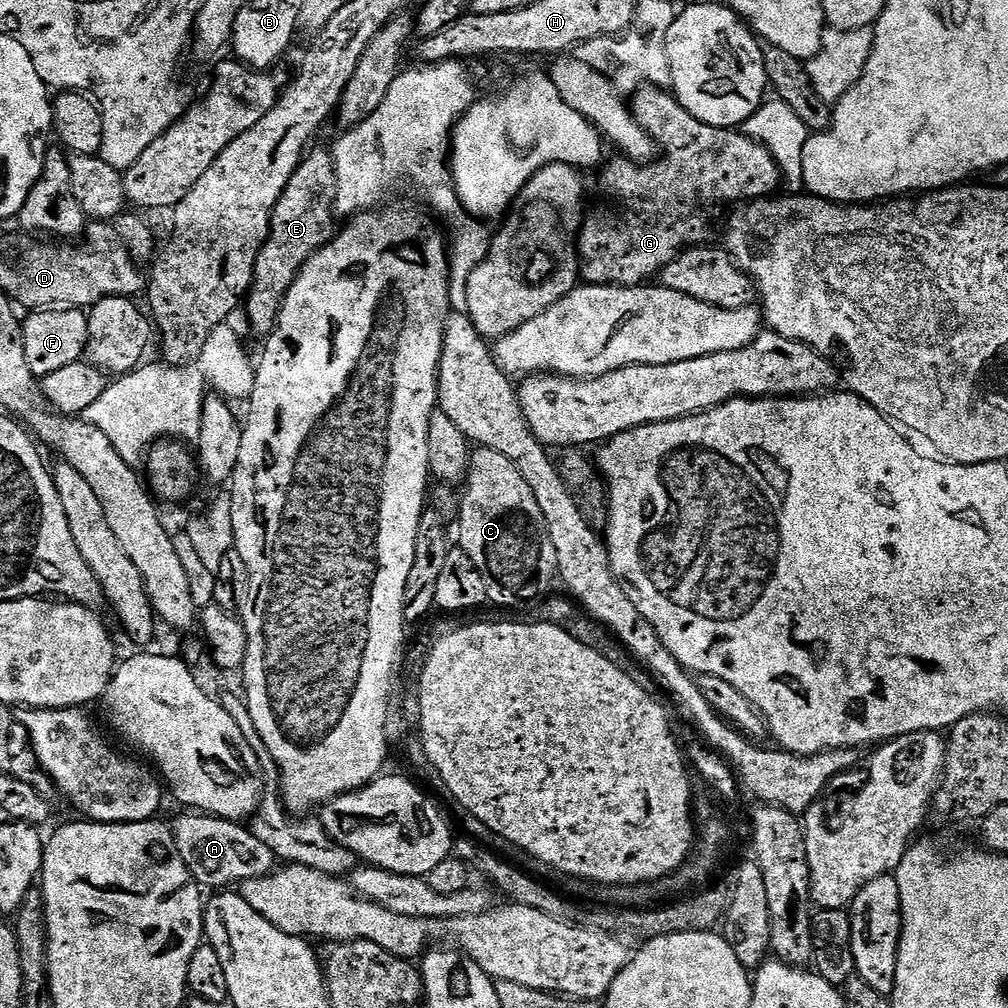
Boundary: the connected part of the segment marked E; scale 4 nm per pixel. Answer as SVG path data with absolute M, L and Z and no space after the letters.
M309 151L294 170L282 198L278 198L274 206L272 225L256 259L252 287L246 297L246 311L256 336L266 338L276 329L280 308L294 278L300 273L300 267L332 240L338 228L335 203L336 163L332 160L331 151Z

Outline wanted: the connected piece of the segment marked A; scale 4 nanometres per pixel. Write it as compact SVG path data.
M197 811L184 815L188 816L178 817L176 824L171 825L172 837L176 840L178 854L201 889L228 890L231 884L239 886L250 878L268 876L277 867L278 858L262 838L255 836L251 827Z

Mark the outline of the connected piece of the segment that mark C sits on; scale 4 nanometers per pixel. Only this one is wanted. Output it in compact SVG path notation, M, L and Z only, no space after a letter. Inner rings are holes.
M477 447L472 452L467 484L468 489L460 500L458 546L470 554L470 562L478 566L486 582L489 601L501 609L539 601L549 591L552 580L554 584L557 579L556 555L554 542L550 542L546 530L546 518L542 518L538 502L534 502L534 490L530 490L526 478L522 478L522 470L518 470L506 454Z

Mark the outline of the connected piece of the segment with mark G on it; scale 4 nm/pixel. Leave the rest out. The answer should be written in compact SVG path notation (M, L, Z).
M640 88L633 94L632 100L630 99L630 107L632 117L648 131L652 141L662 149L665 160L637 162L627 158L612 161L609 159L599 169L601 186L620 203L621 212L617 216L589 215L580 228L578 276L584 284L619 284L622 288L643 285L651 281L648 280L651 276L652 279L659 277L660 271L685 248L709 243L708 224L700 220L700 200L705 200L708 204L736 206L741 202L771 197L782 188L780 168L763 145L745 136L741 131L715 128L694 118L694 114L687 112L671 91Z

